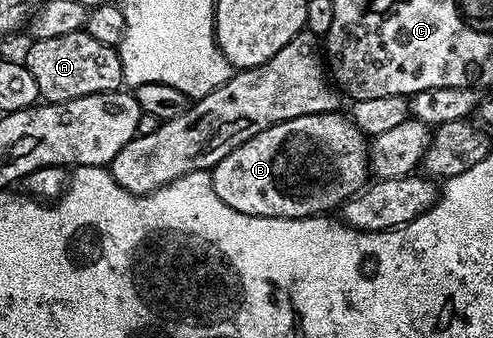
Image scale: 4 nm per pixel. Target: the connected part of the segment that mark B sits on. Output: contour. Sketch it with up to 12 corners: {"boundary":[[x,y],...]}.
{"boundary":[[340,111],[247,138],[211,169],[252,216],[340,209],[371,176]]}

